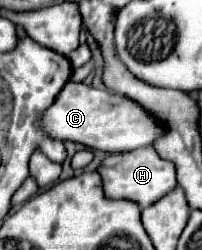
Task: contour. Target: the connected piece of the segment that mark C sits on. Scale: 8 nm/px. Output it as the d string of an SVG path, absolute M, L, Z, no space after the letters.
M67 82L55 104L43 114L43 128L57 140L81 142L103 152L129 152L135 148L151 146L157 138L167 134L165 122L161 122L139 102L123 94L97 90L83 82Z

